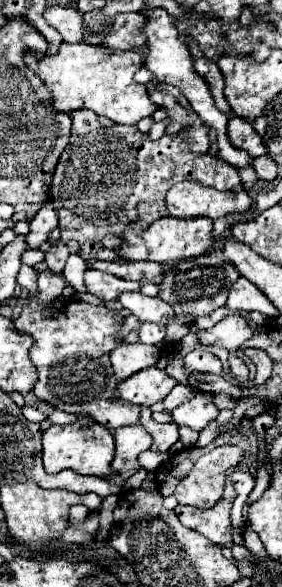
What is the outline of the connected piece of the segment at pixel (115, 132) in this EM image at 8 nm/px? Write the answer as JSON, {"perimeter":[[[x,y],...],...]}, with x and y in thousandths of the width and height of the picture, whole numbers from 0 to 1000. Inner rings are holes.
{"perimeter":[[[323,187],[259,191],[252,201],[259,201],[252,239],[209,269],[174,334],[209,368],[216,412],[259,433],[280,433],[294,443],[379,443],[379,446],[436,443],[408,426],[429,416],[443,385],[500,375],[500,388],[521,388],[535,378],[578,368],[599,368],[592,351],[585,351],[585,330],[635,307],[706,310],[762,324],[819,324],[840,313],[855,313],[848,296],[819,279],[777,269],[748,269],[748,266],[684,266],[677,256],[663,252],[663,242],[635,228],[628,232],[578,228],[571,239],[543,242],[528,239],[521,228],[493,225],[486,215],[422,215],[379,201],[330,194]]]}

